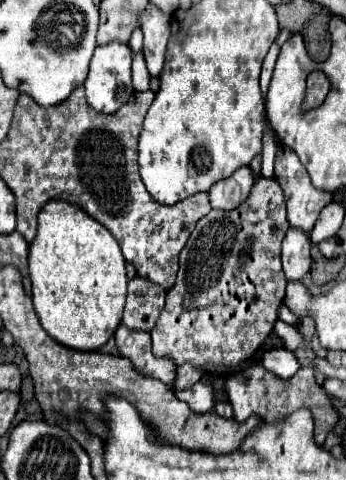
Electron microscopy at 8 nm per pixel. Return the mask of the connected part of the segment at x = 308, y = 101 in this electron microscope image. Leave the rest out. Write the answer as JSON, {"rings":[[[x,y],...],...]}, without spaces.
{"rings":[[[323,71],[311,73],[309,75],[309,85],[307,85],[307,95],[305,95],[305,103],[303,109],[315,109],[323,103],[323,99],[329,93],[329,79],[323,75]]]}

